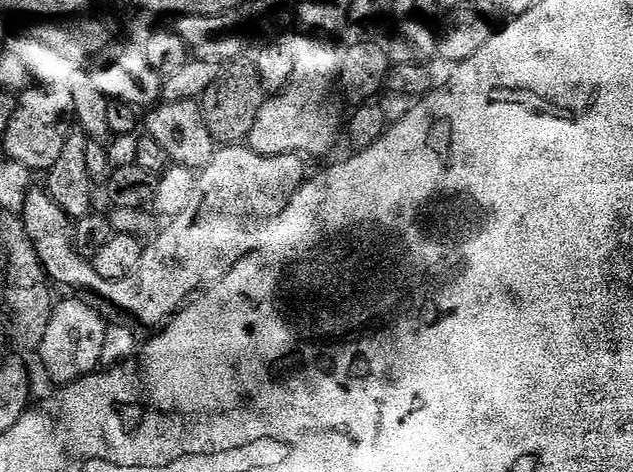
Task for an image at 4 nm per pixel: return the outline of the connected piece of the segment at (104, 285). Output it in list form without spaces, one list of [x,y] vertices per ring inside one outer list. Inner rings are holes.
[[[248,144],[222,145],[209,163],[200,167],[195,192],[187,208],[183,208],[183,212],[179,212],[174,218],[168,219],[169,227],[150,246],[148,243],[142,249],[141,259],[135,272],[114,282],[99,276],[99,272],[95,272],[92,261],[77,251],[73,241],[77,231],[74,219],[70,218],[69,214],[55,202],[49,195],[48,189],[30,190],[27,204],[21,209],[19,217],[21,223],[27,228],[27,236],[31,236],[31,244],[43,264],[45,273],[58,287],[59,285],[78,286],[81,290],[94,290],[99,297],[106,298],[113,306],[118,306],[118,311],[136,319],[142,327],[157,325],[160,327],[166,320],[172,319],[186,300],[192,299],[202,288],[216,282],[238,258],[253,249],[255,239],[264,230],[266,224],[276,214],[283,212],[289,198],[305,181],[307,177],[305,162],[306,159],[299,154],[270,156],[253,150]]]

